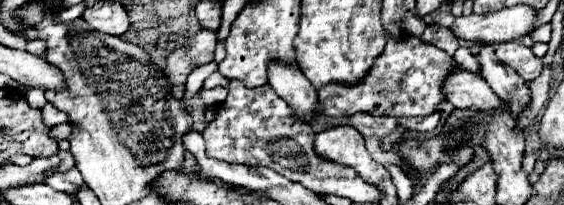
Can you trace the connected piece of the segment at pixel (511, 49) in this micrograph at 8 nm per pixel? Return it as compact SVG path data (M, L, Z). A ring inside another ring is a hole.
M503 42L495 46L495 54L499 56L499 60L507 66L511 66L513 70L519 72L519 76L525 82L535 80L541 70L543 70L543 62L541 58L537 58L529 46L521 44L521 42Z

